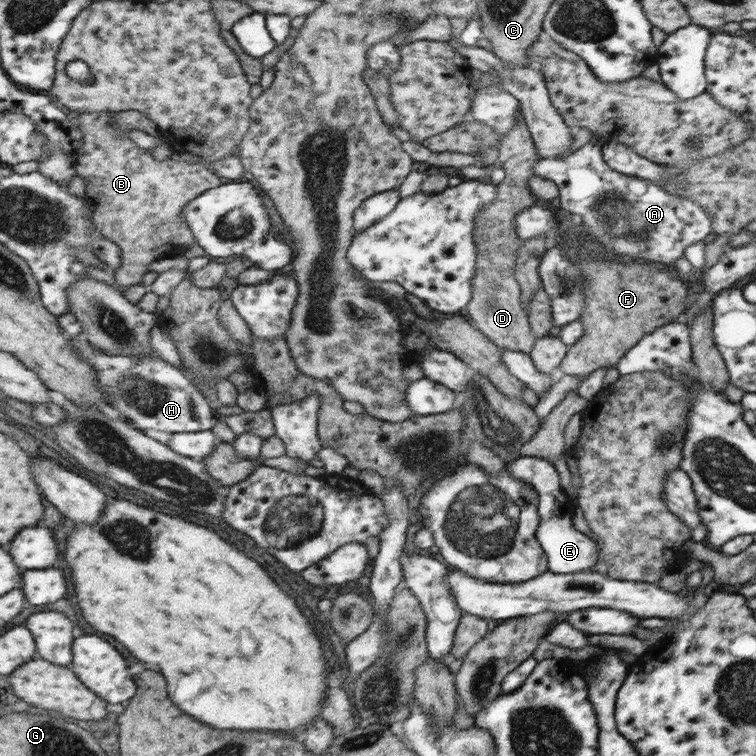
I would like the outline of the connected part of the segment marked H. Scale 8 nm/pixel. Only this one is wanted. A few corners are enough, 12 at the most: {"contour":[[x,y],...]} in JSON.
{"contour":[[84,335],[112,412],[138,429],[221,421],[198,384],[154,350],[110,356]]}

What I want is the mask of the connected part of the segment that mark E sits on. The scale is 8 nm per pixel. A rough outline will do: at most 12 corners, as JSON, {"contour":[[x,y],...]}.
{"contour":[[546,459],[506,464],[537,491],[536,537],[548,571],[592,570],[600,548],[574,527],[572,504]]}

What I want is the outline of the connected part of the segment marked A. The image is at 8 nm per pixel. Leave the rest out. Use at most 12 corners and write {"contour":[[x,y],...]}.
{"contour":[[603,141],[535,174],[617,258],[674,265],[712,213],[620,174]]}

